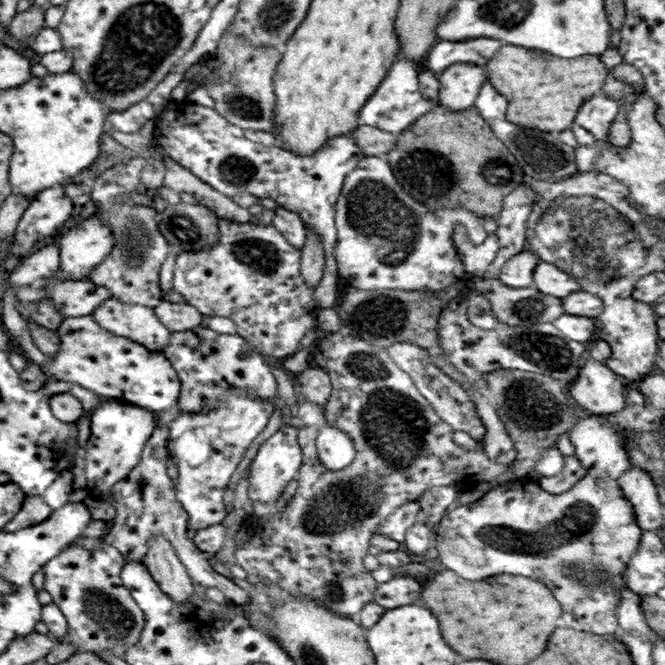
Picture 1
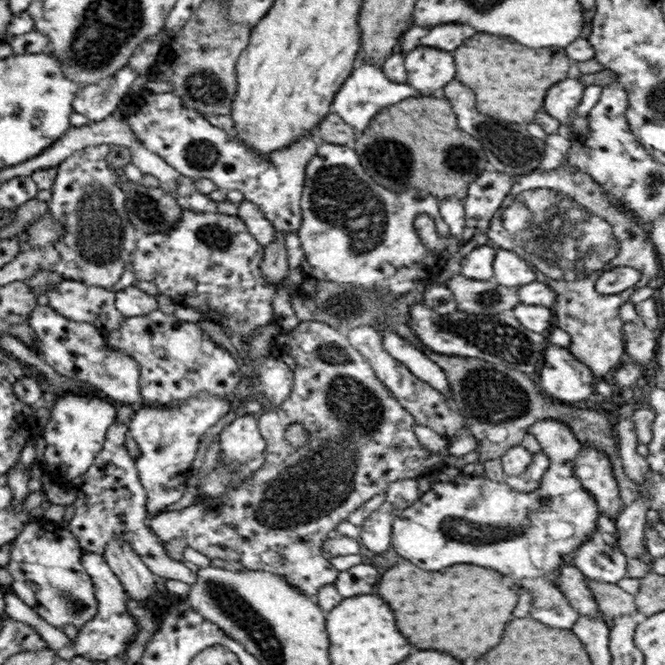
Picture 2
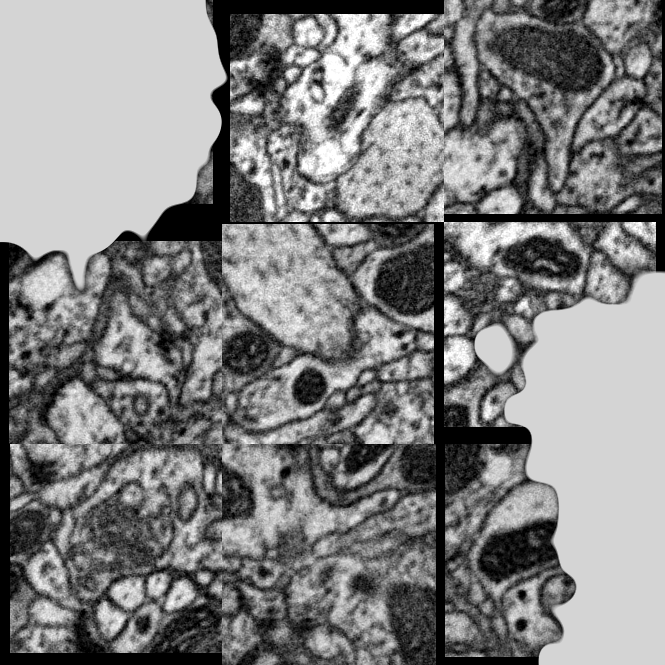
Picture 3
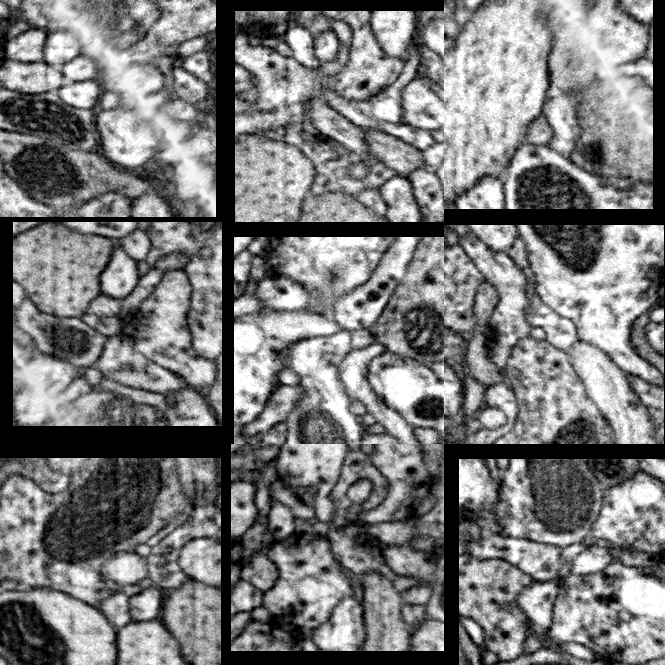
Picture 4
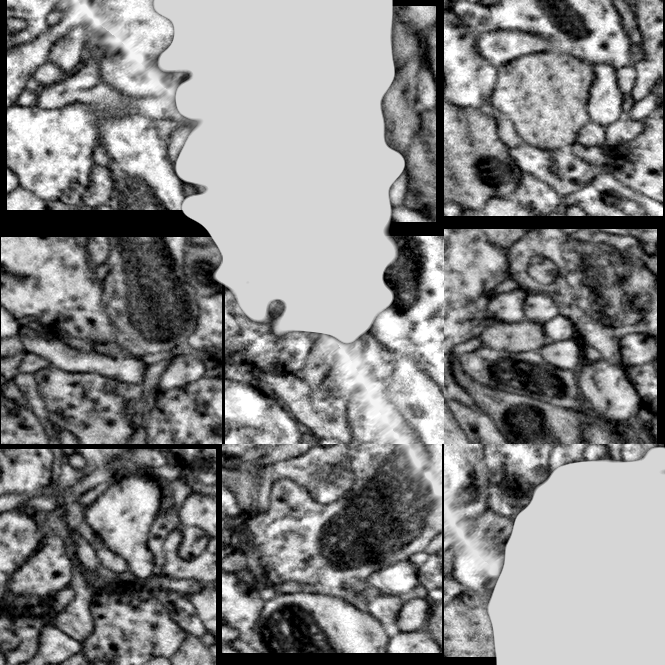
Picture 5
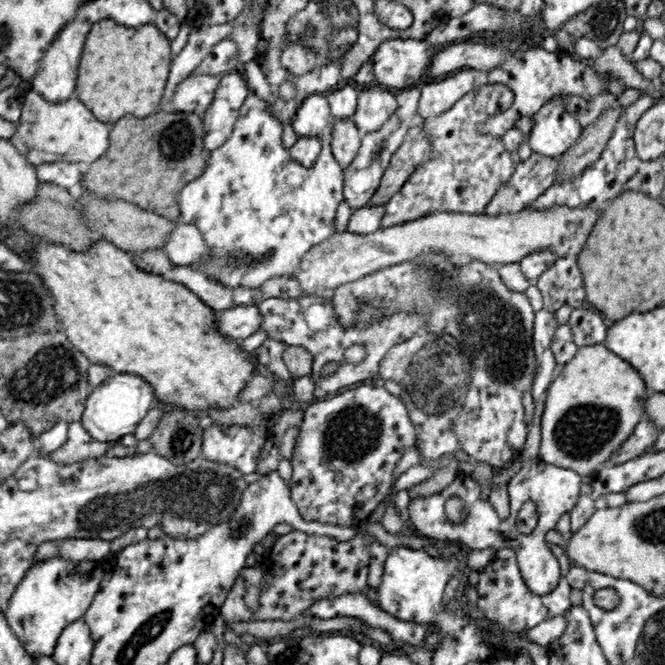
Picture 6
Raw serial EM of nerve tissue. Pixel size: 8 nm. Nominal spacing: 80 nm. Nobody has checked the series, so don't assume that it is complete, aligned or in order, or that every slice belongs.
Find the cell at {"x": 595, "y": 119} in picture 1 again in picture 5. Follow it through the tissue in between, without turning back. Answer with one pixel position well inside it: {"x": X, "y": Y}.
{"x": 604, "y": 108}

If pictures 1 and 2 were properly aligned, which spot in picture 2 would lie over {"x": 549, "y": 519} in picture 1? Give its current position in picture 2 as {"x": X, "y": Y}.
{"x": 509, "y": 509}

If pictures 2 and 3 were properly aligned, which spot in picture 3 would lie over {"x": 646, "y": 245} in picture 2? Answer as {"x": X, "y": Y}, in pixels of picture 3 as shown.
{"x": 167, "y": 459}

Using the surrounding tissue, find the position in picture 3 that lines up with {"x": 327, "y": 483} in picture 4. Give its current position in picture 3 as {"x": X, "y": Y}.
{"x": 119, "y": 428}

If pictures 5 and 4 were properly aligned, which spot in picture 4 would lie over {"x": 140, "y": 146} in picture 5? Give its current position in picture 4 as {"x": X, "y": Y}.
{"x": 312, "y": 362}

